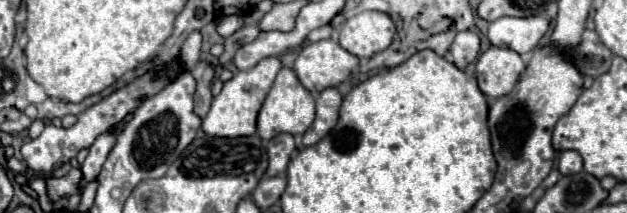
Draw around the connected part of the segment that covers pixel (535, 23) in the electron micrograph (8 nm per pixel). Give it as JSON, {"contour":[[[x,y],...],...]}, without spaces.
{"contour":[[[542,16],[498,18],[488,28],[488,40],[494,46],[506,46],[524,56],[538,46],[546,30],[548,22]]]}

